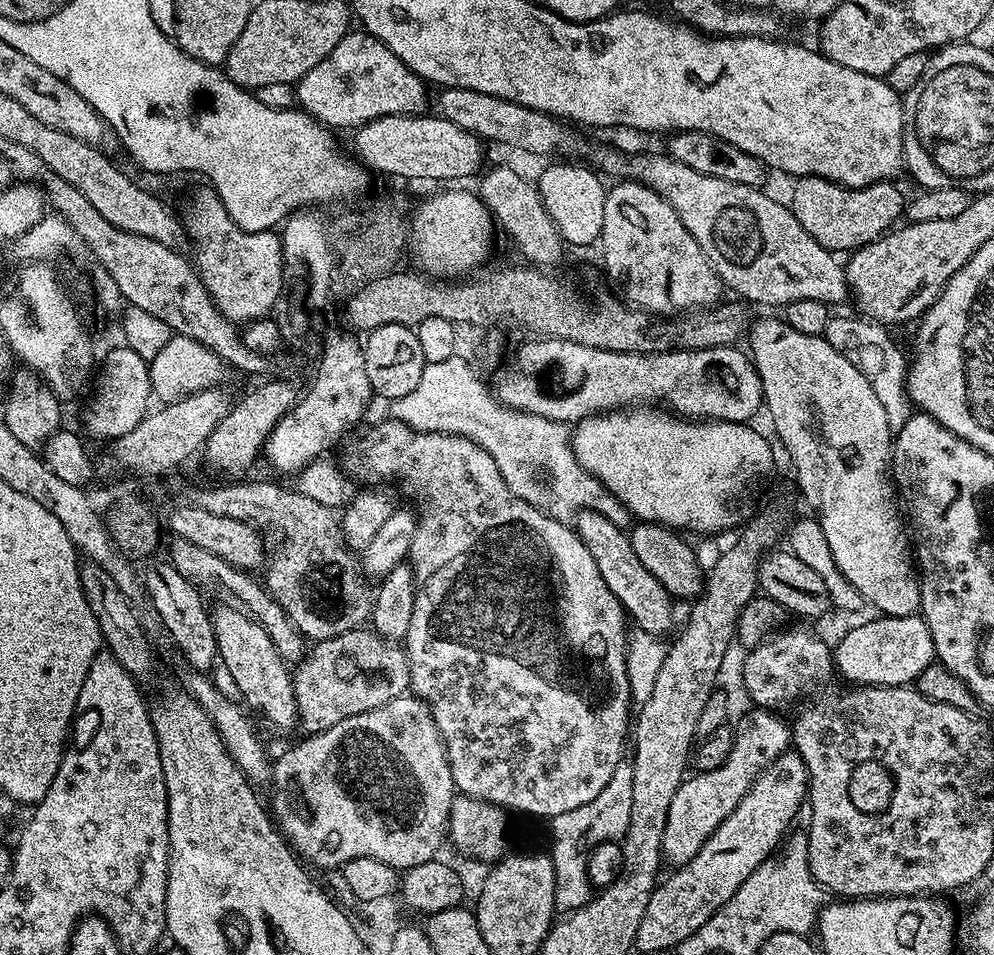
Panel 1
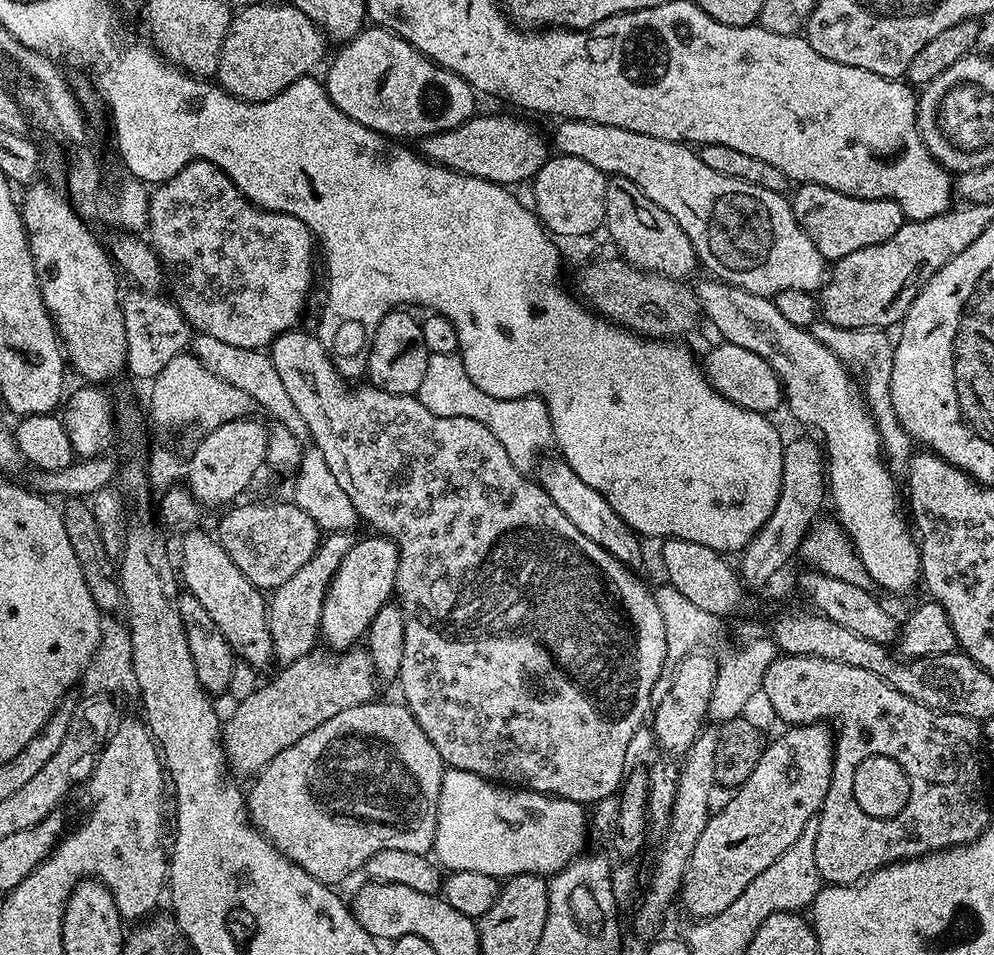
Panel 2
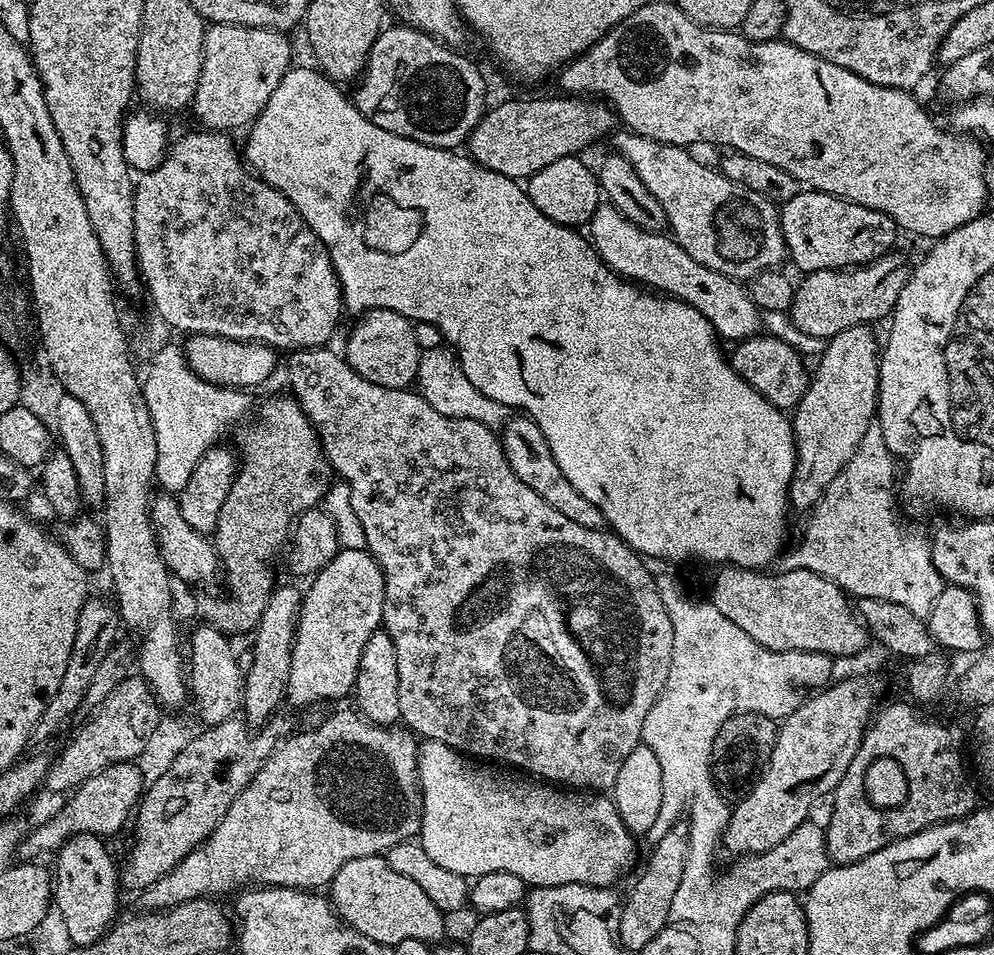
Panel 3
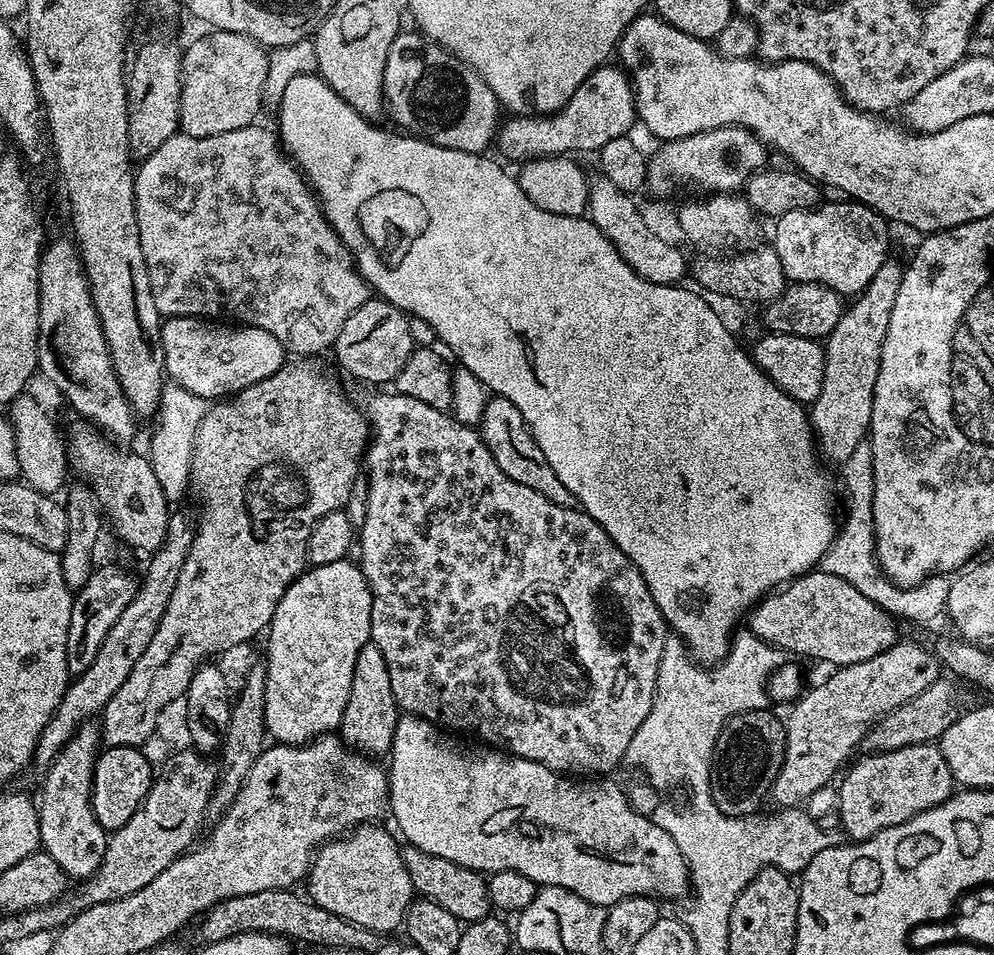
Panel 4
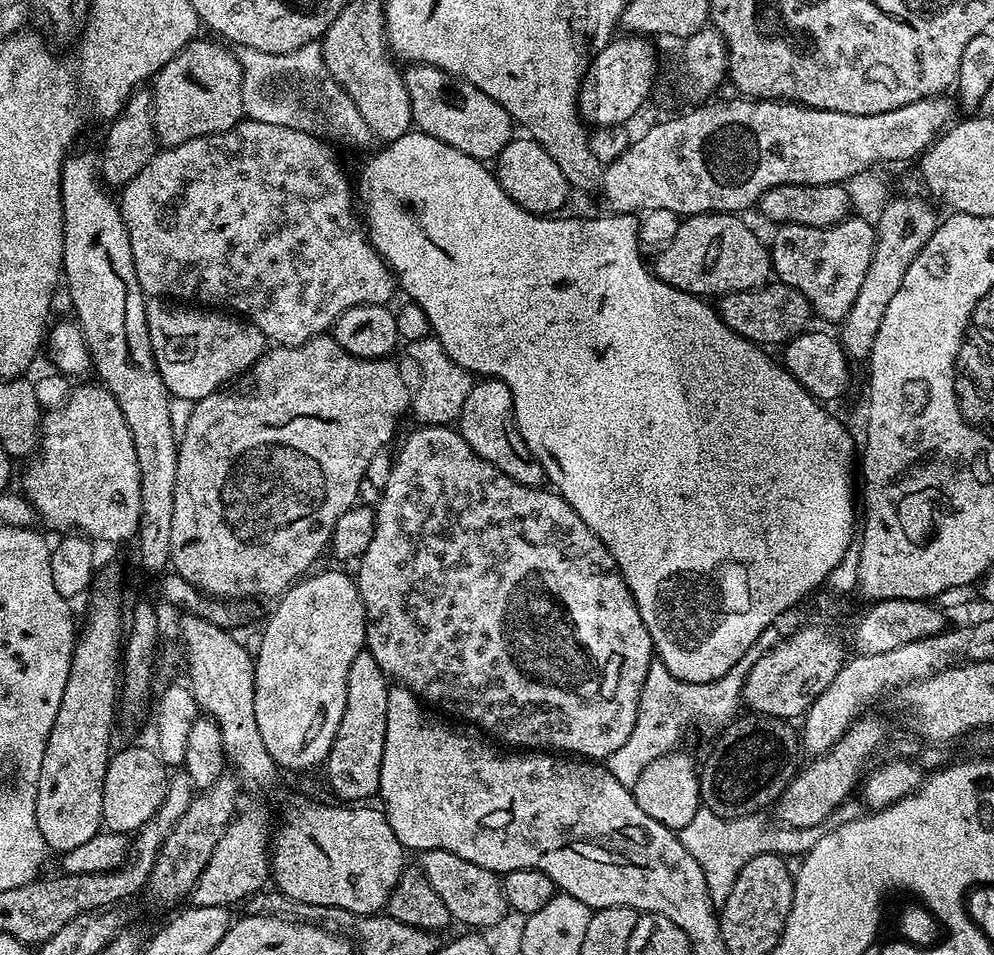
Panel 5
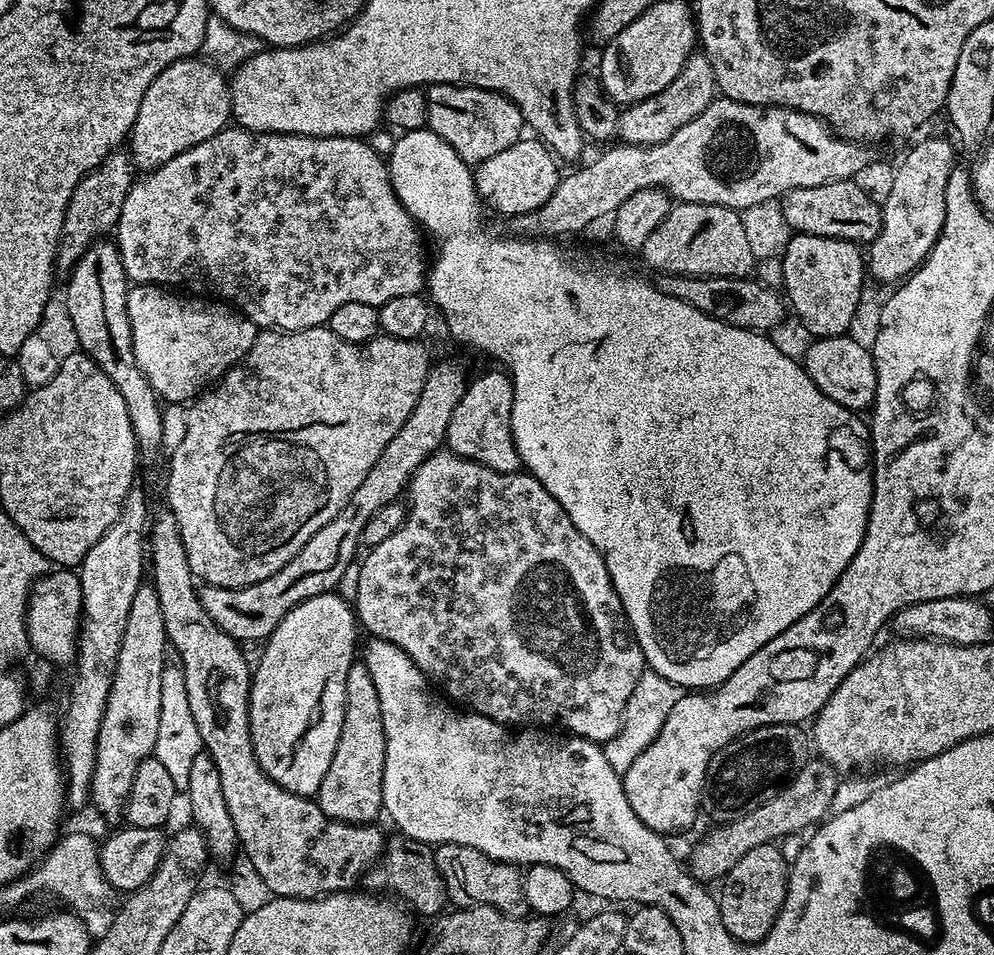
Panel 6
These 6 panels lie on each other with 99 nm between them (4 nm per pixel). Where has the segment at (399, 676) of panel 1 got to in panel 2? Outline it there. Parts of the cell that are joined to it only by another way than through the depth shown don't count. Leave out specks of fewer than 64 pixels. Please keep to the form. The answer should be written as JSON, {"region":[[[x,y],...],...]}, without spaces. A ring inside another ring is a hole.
{"region":[[[353,646],[347,650],[313,650],[298,658],[297,661],[283,665],[281,671],[269,682],[265,688],[256,688],[236,709],[232,717],[225,719],[222,724],[222,741],[225,757],[230,761],[233,773],[241,772],[247,778],[255,777],[274,759],[286,746],[294,746],[298,738],[310,734],[314,726],[322,726],[334,714],[342,714],[342,710],[350,710],[350,706],[362,706],[373,703],[378,685],[376,671],[372,669],[372,663],[367,651],[363,647]]]}

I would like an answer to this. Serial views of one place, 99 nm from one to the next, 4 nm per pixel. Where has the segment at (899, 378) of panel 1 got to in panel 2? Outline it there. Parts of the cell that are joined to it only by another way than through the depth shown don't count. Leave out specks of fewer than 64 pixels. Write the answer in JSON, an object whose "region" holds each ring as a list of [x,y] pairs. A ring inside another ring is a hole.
{"region":[[[823,318],[817,319],[810,329],[812,336],[832,350],[845,365],[857,368],[864,375],[862,392],[866,397],[868,411],[876,422],[880,435],[880,447],[884,450],[885,461],[893,473],[904,474],[914,455],[914,441],[894,414],[894,398],[890,398],[890,374],[894,371],[894,340],[887,331],[878,328],[843,328],[834,326]]]}

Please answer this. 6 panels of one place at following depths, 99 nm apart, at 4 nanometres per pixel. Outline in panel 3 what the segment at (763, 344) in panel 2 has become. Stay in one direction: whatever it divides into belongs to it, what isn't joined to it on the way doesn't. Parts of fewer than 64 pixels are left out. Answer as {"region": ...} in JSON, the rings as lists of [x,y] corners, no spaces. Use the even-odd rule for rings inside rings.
{"region":[[[607,202],[596,207],[586,228],[592,247],[611,272],[669,298],[685,300],[706,318],[706,322],[710,322],[721,341],[739,342],[761,331],[762,313],[752,301],[751,291],[741,281],[718,270],[710,270],[710,266],[702,266],[702,262],[694,262],[694,258],[690,258],[690,254],[686,254],[686,250],[682,250],[682,246],[671,235],[639,228]]]}

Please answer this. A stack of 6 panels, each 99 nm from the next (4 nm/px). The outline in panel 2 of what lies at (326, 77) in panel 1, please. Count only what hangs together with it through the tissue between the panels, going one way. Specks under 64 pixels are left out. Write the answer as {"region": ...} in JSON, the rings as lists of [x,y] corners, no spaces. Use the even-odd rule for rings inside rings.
{"region":[[[365,26],[341,48],[328,68],[328,96],[342,114],[381,136],[412,142],[408,140],[454,130],[477,111],[477,93],[462,77],[427,60],[410,42],[390,30]]]}

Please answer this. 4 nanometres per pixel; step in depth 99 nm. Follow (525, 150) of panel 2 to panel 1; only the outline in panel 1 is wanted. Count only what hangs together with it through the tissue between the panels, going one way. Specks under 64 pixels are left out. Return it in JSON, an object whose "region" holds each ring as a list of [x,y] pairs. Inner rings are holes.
{"region":[[[439,114],[428,115],[383,116],[360,125],[351,133],[351,151],[355,159],[373,173],[385,172],[388,176],[401,176],[404,180],[464,182],[467,176],[475,177],[481,171],[480,163],[484,160],[480,153],[480,137],[467,132],[462,126],[454,126],[454,122]]]}

